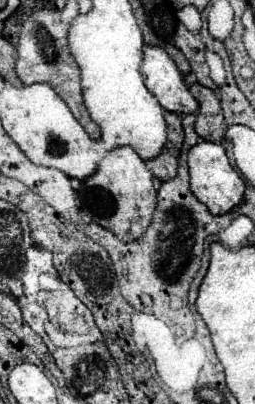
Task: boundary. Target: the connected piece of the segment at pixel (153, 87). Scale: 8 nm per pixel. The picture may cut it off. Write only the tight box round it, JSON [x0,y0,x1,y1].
[142,47,198,113]

